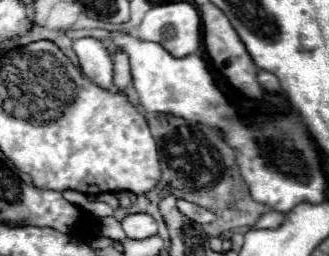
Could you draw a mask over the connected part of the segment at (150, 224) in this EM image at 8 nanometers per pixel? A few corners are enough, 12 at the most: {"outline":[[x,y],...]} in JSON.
{"outline":[[129,214],[121,220],[127,238],[157,234],[149,214]]}

